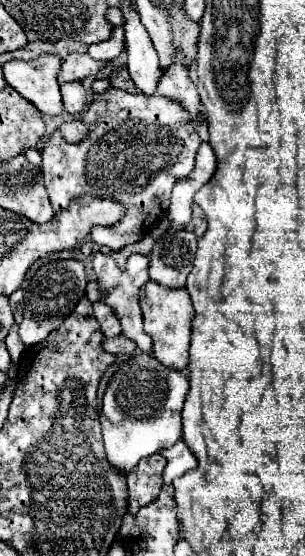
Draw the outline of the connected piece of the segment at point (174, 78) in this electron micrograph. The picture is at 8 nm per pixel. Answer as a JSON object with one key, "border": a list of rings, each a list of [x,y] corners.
{"border":[[[176,54],[176,60],[168,68],[168,72],[162,74],[162,80],[160,80],[160,86],[158,86],[158,94],[180,102],[190,114],[204,112],[204,106],[200,102],[198,90],[196,90],[194,82],[190,80],[190,72],[188,72],[186,66],[180,64],[180,54]]]}

